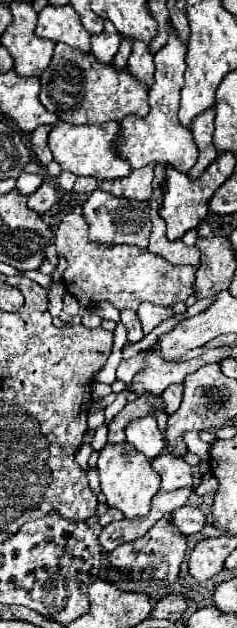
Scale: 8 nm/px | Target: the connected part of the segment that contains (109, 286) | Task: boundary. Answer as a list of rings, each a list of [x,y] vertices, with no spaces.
[[[69,213],[57,227],[55,247],[61,257],[67,259],[67,271],[63,275],[67,291],[83,305],[111,301],[117,309],[133,309],[139,303],[149,301],[155,305],[169,307],[175,301],[185,301],[195,283],[195,265],[171,265],[161,255],[151,253],[149,249],[139,249],[135,245],[115,245],[99,247],[87,239],[87,223],[81,215]]]

